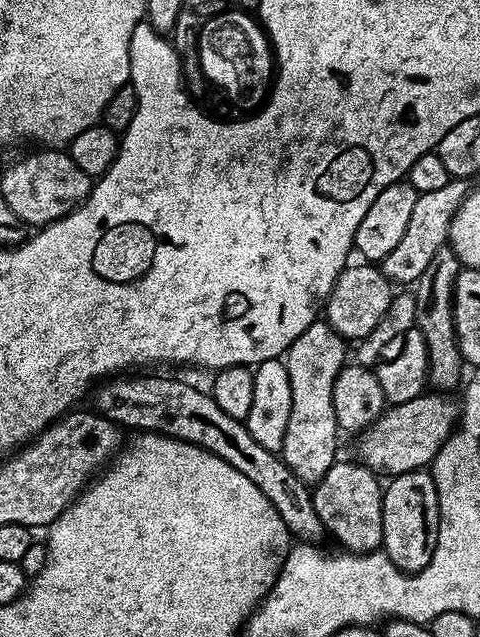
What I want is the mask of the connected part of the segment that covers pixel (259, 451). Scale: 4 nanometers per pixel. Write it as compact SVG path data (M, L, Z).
M149 373L138 374L141 375L139 377L123 375L104 382L97 389L99 391L93 404L97 413L105 415L122 428L131 427L131 430L141 433L171 436L215 453L258 486L259 491L275 505L294 538L313 541L317 535L324 534L310 488L295 477L294 471L286 465L280 454L259 445L242 420L224 413L208 392L203 393L195 386L173 377L145 374Z

